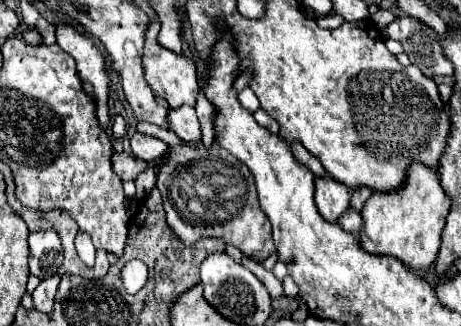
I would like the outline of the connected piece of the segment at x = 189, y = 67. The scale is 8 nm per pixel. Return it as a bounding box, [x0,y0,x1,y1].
[143,21,201,109]

